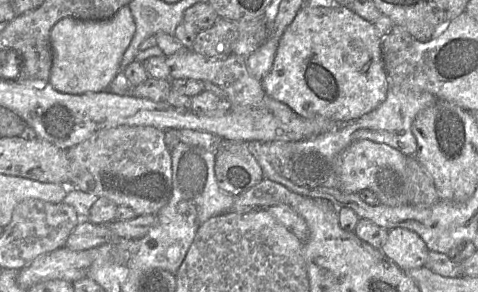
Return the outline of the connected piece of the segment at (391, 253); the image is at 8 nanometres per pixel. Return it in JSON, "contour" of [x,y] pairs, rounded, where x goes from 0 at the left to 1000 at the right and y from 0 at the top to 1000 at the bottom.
{"contour":[[[820,781],[793,856],[843,928],[885,914],[893,894],[893,842],[868,795],[849,781]]]}

